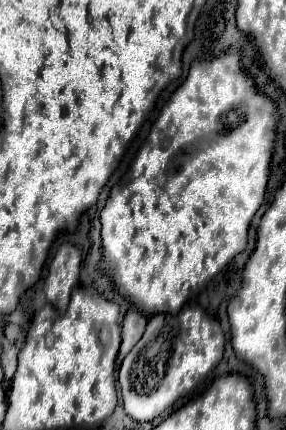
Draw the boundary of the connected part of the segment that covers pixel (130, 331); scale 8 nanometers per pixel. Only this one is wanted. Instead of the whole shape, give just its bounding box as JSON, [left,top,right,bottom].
[119,309,147,359]

